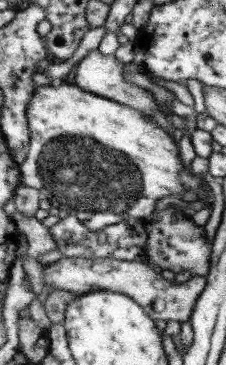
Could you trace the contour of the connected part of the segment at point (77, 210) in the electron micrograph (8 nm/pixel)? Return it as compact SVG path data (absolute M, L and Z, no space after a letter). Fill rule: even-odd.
M57 82L46 84L36 88L32 101L28 104L28 121L30 123L31 144L26 152L25 160L19 165L22 180L27 186L40 190L42 199L47 199L53 207L66 211L70 216L78 217L91 231L99 231L107 225L114 225L126 220L152 220L156 201L162 199L162 197L168 197L168 195L173 195L173 197L179 195L179 197L182 197L184 191L194 190L198 194L198 200L203 201L205 199L201 187L202 185L207 185L207 183L201 177L193 175L190 167L184 165L181 145L174 142L174 136L170 136L156 121L148 119L144 113L140 113L140 111L136 111L136 109L132 109L132 107L120 103L120 101L112 101L112 98L90 93L90 91L82 89L75 83Z

